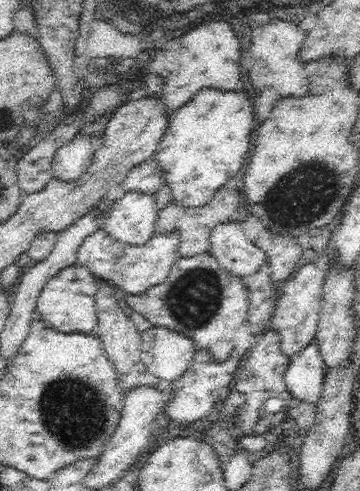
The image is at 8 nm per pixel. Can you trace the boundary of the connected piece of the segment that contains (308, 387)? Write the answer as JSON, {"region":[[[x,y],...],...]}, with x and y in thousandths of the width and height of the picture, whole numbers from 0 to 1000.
{"region":[[[875,686],[808,725],[808,739],[789,764],[814,809],[883,821],[897,800],[906,752]]]}

